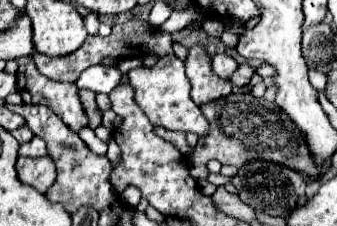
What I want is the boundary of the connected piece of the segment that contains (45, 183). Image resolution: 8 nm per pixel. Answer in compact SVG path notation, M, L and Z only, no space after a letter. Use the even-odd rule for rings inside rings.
M18 156L16 172L18 172L18 180L22 184L28 184L28 186L36 188L38 192L48 190L54 184L54 180L56 180L54 162L48 156L42 156L42 158Z

